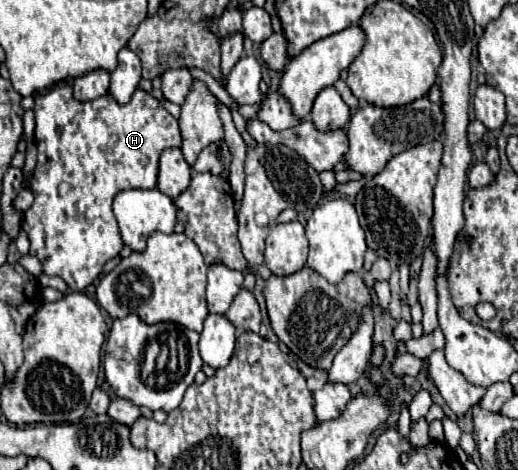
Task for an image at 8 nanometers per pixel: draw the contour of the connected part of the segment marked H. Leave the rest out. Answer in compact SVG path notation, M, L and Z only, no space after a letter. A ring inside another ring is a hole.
M61 81L57 83L55 87L49 89L49 93L43 93L35 99L35 143L37 143L37 165L35 165L35 171L33 171L33 177L31 177L31 191L35 195L35 201L33 205L25 211L23 215L23 229L29 237L29 243L31 243L31 249L29 249L29 255L35 255L41 265L43 265L43 273L53 277L63 277L63 281L67 283L67 287L71 291L85 291L87 285L91 285L103 271L105 263L111 261L113 257L119 255L119 251L123 249L123 239L121 239L121 233L119 233L119 225L117 221L113 219L113 211L111 211L111 203L115 199L115 195L119 191L125 191L125 189L153 189L157 185L157 175L159 175L159 157L163 153L163 149L167 147L179 147L181 145L181 131L179 131L179 123L177 119L173 119L167 109L163 107L161 101L157 101L151 93L143 91L143 89L135 89L135 93L131 95L131 101L125 103L125 105L119 105L109 93L99 97L99 99L93 99L93 101L77 101L73 97L73 89L69 83Z

